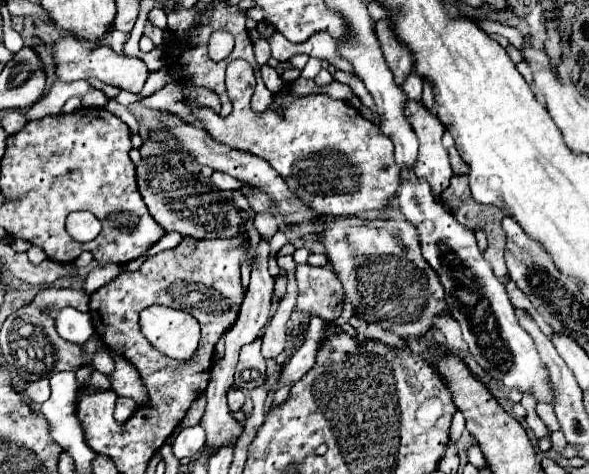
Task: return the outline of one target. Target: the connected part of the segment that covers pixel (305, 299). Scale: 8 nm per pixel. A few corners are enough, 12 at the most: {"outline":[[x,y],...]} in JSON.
{"outline":[[297,266],[299,312],[337,320],[343,288],[329,266]]}

